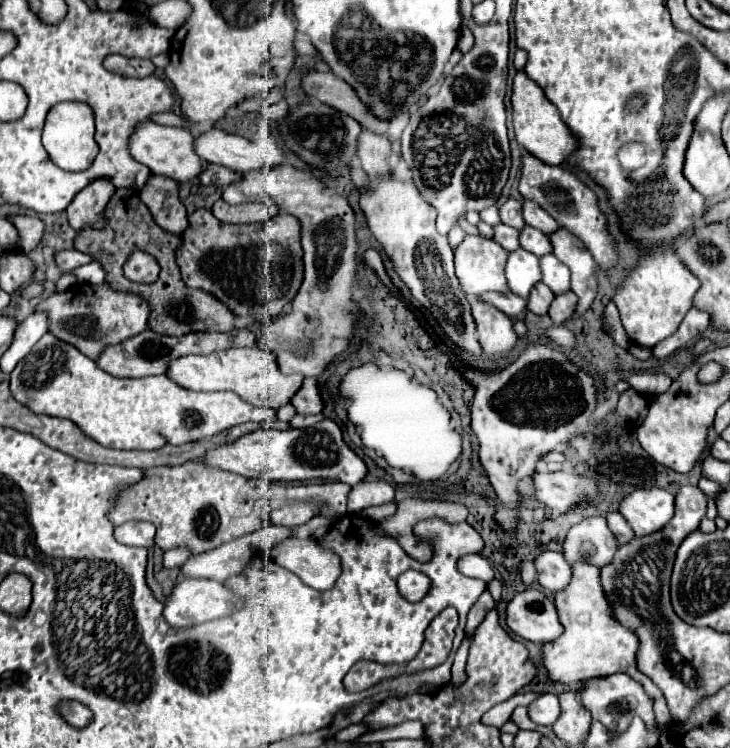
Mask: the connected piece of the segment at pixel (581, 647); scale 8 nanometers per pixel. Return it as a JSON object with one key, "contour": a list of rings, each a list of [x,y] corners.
{"contour":[[[578,562],[572,568],[574,568],[574,578],[570,586],[554,596],[558,616],[564,626],[564,634],[558,640],[548,642],[544,646],[544,664],[548,668],[550,678],[562,684],[576,684],[580,680],[624,672],[634,680],[638,680],[644,686],[644,690],[656,700],[654,712],[656,712],[658,726],[669,727],[673,719],[664,696],[660,696],[658,686],[654,686],[650,678],[638,672],[638,664],[636,664],[636,652],[640,646],[638,636],[614,618],[614,608],[610,606],[606,592],[602,590],[600,584],[600,570],[586,562]]]}

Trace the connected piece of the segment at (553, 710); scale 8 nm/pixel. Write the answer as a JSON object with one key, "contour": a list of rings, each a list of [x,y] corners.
{"contour":[[[542,694],[528,706],[530,720],[542,726],[552,726],[558,720],[558,714],[560,714],[560,704],[556,694]]]}

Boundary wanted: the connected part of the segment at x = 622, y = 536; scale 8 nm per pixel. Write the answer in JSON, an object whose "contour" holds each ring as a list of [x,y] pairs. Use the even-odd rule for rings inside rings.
{"contour":[[[612,512],[606,516],[606,520],[608,520],[608,526],[614,532],[618,544],[626,544],[626,542],[630,542],[630,538],[634,538],[634,532],[630,530],[630,524],[622,518],[622,514]]]}

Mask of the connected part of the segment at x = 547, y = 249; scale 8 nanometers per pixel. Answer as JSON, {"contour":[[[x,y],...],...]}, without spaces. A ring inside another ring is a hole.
{"contour":[[[526,226],[522,230],[522,236],[520,236],[520,244],[524,250],[536,254],[536,256],[542,256],[542,254],[552,254],[552,242],[546,234],[542,234],[540,230],[534,230],[530,226]]]}

